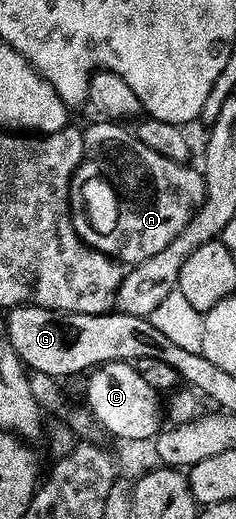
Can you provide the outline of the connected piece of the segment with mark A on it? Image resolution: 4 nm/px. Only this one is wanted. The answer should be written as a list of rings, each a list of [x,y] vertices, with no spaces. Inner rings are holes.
[[[105,119],[99,122],[90,133],[88,129],[88,156],[70,180],[70,218],[85,245],[123,266],[133,267],[163,251],[192,220],[205,199],[205,179],[197,168],[189,169],[189,164],[156,155],[152,147],[144,147],[129,128]]]

